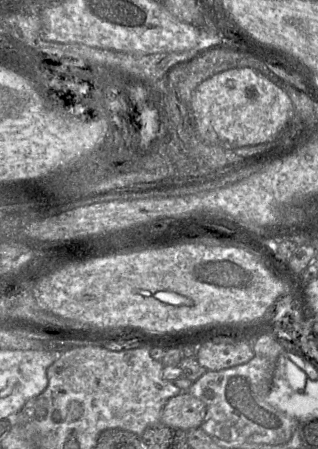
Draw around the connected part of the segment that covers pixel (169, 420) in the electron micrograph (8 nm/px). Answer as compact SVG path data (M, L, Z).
M189 392L171 398L161 412L160 422L170 428L189 431L201 426L206 405Z

